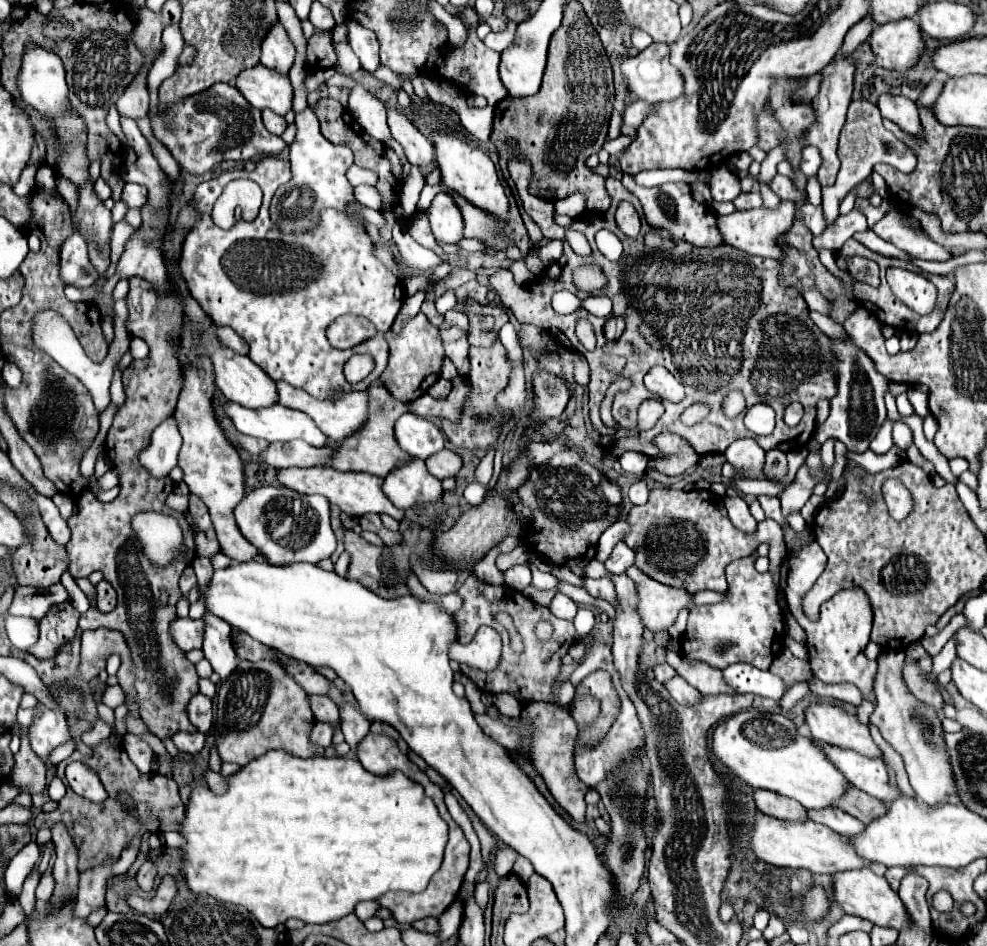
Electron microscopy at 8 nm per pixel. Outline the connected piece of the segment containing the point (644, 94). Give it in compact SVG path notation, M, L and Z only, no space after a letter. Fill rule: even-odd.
M651 44L635 58L625 58L621 62L621 72L623 72L625 86L631 90L633 98L641 98L645 102L673 100L673 98L679 98L685 90L681 72L669 62L669 46L667 44Z

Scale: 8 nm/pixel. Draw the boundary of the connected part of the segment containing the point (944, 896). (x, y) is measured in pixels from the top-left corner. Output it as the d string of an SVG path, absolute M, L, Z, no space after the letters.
M939 890L937 894L933 894L933 908L937 908L937 910L951 910L949 904L953 904L953 898L951 898L949 892Z

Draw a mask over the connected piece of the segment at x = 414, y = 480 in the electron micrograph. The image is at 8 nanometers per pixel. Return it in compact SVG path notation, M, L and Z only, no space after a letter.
M419 458L391 472L383 482L383 492L401 510L409 510L429 502L439 502L443 498L441 480L433 478L427 472L425 462Z

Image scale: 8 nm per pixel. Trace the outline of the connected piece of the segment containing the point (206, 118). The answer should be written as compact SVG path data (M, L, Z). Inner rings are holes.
M215 84L201 94L183 98L177 104L173 104L167 112L169 112L169 118L173 118L169 126L167 122L161 120L161 116L155 116L151 120L151 128L153 128L155 138L169 148L169 152L179 162L183 172L203 174L223 160L245 162L251 158L259 158L261 154L277 156L287 146L279 136L269 134L265 130L261 112L253 108L241 96L241 92L231 84ZM183 120L193 120L201 128L181 128Z

